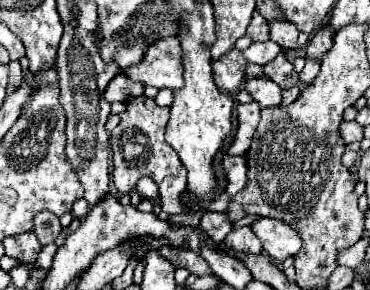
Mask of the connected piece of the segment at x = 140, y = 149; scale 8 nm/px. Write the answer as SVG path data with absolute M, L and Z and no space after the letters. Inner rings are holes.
M139 95L137 99L129 99L125 103L125 111L119 115L121 123L115 127L111 135L113 149L113 185L119 193L133 193L135 185L141 177L151 177L159 187L161 209L169 214L183 214L183 205L179 195L187 187L187 171L165 141L165 127L169 121L169 107L159 107L155 99Z

